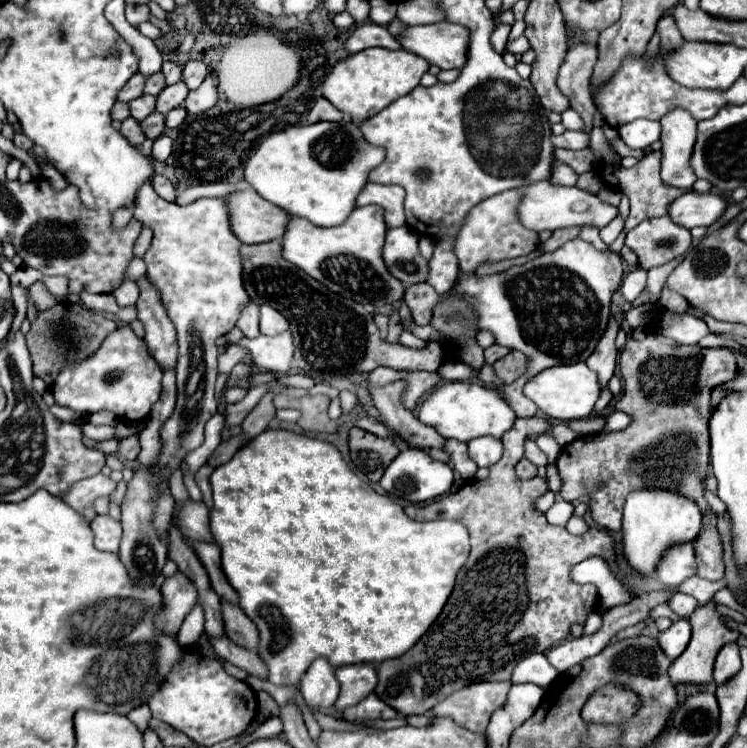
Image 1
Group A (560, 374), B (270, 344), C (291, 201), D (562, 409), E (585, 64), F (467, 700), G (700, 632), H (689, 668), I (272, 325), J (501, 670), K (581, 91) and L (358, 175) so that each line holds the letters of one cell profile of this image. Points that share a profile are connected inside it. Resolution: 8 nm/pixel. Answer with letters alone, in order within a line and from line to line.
A D
B
C L
E K
F
G H
I
J

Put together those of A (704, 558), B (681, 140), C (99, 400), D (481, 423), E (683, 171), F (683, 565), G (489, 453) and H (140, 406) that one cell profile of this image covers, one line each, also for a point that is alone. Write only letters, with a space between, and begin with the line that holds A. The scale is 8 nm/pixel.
A
B E
C H
D
F
G

